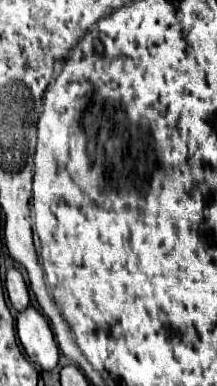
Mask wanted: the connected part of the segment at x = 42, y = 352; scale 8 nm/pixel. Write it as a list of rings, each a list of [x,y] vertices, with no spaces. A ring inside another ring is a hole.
[[[28,306],[24,312],[18,314],[16,332],[18,332],[18,338],[22,340],[24,352],[28,354],[30,362],[42,366],[44,370],[56,368],[58,346],[54,342],[54,336],[46,318],[34,306]]]

